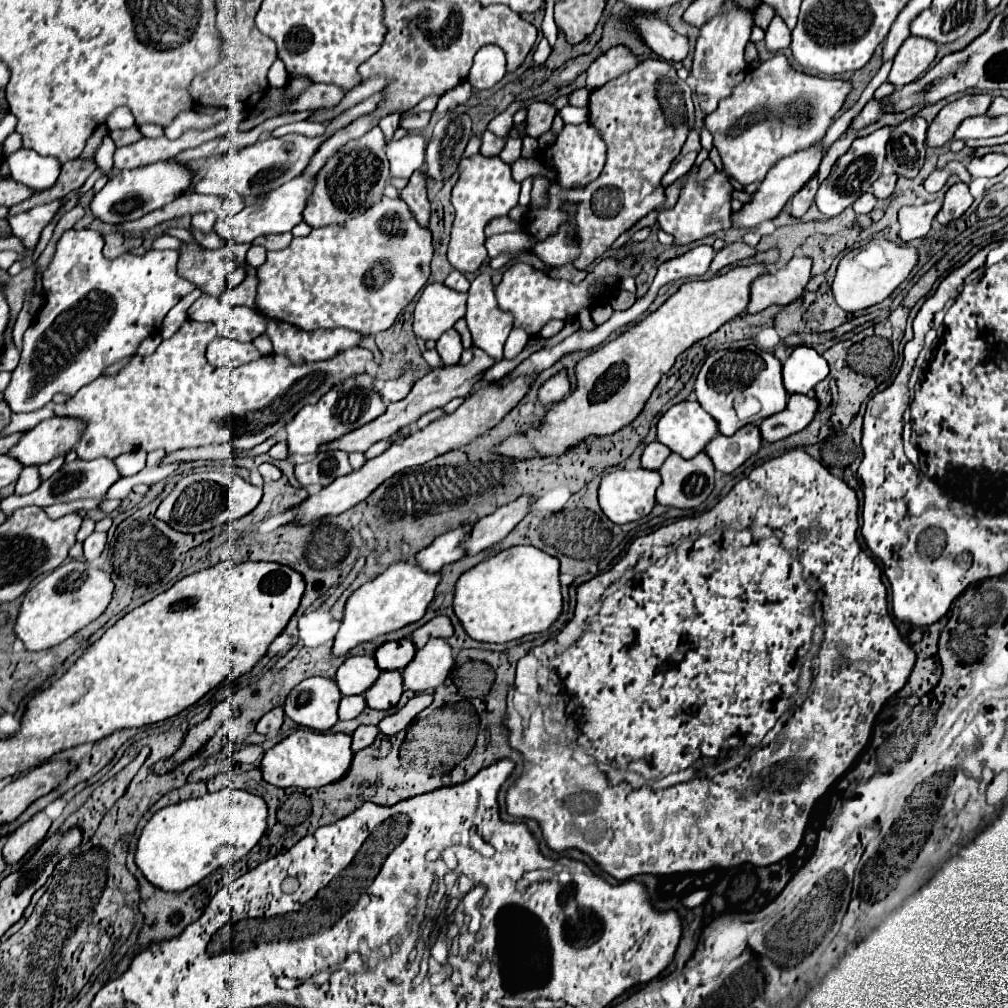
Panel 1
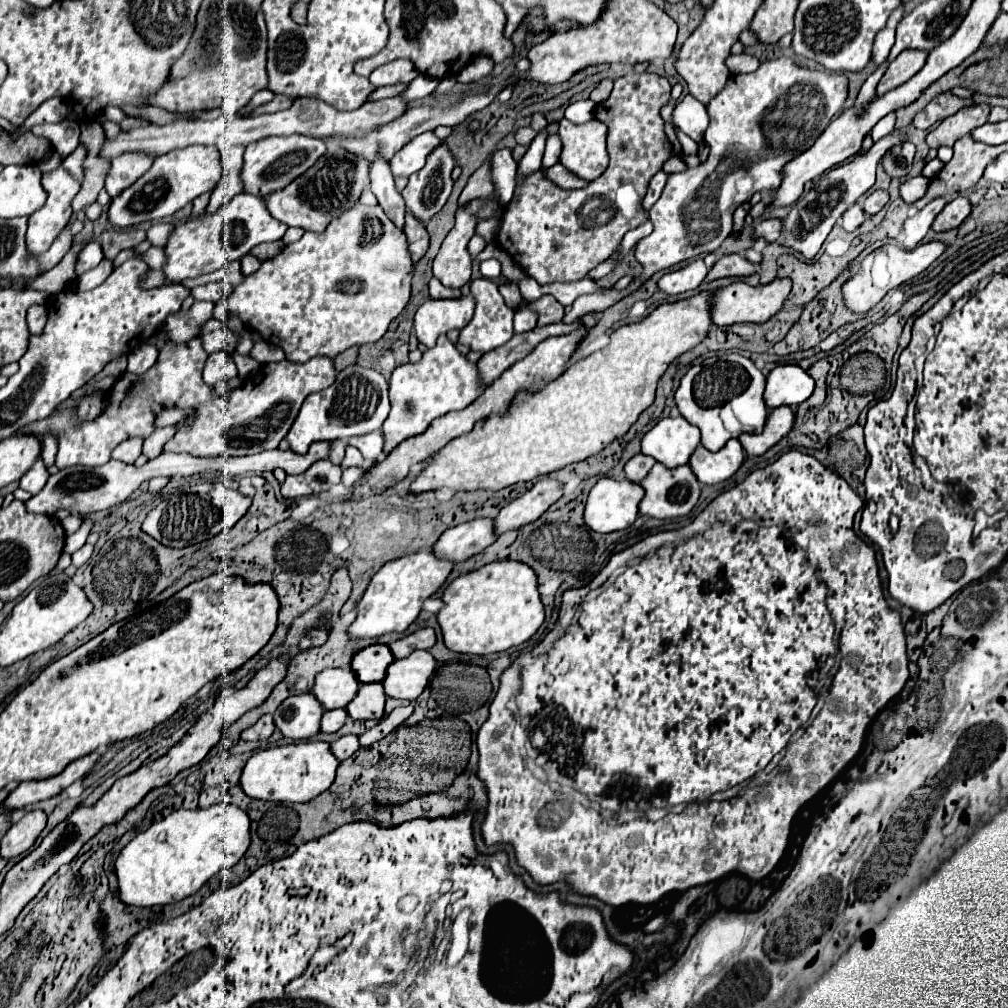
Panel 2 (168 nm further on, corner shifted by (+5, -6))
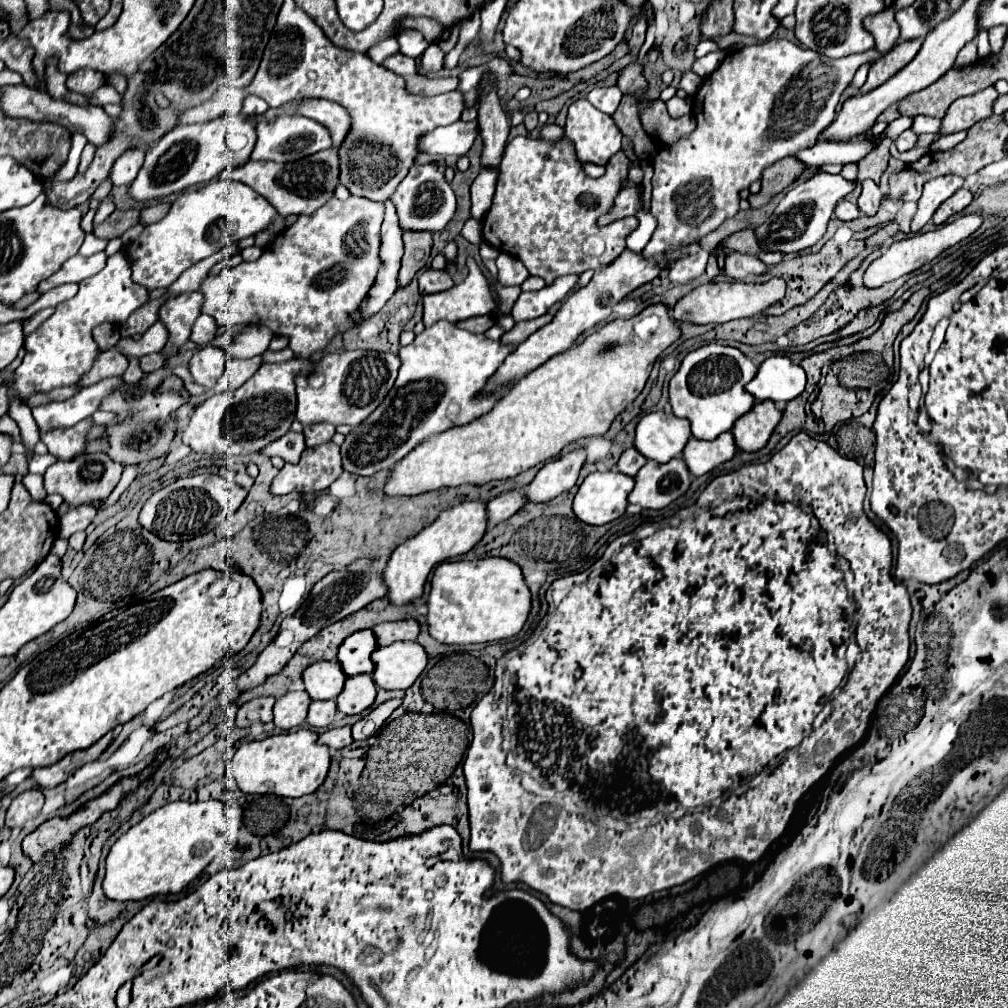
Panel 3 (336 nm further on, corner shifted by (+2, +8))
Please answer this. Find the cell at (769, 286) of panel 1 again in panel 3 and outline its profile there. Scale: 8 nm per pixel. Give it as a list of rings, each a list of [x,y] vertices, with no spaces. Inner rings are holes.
[[[771,278],[763,284],[747,284],[747,282],[707,282],[703,286],[693,288],[689,294],[677,300],[673,306],[675,320],[689,320],[695,324],[723,324],[733,318],[749,318],[765,312],[765,308],[773,306],[785,296],[785,280]]]

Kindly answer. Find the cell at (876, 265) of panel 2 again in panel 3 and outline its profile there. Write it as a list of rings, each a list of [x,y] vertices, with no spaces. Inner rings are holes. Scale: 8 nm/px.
[[[977,214],[959,216],[957,220],[947,222],[947,224],[943,224],[943,226],[937,228],[937,230],[931,230],[931,232],[925,232],[925,234],[917,234],[917,236],[913,236],[913,238],[903,238],[903,240],[893,242],[877,260],[873,260],[873,262],[869,264],[869,268],[867,268],[865,274],[863,274],[863,284],[865,284],[867,288],[879,288],[879,286],[883,286],[883,284],[887,284],[887,282],[891,282],[891,280],[897,280],[897,278],[901,278],[901,276],[905,276],[905,274],[911,274],[911,272],[919,270],[923,264],[927,264],[927,262],[931,262],[933,258],[937,258],[943,250],[947,250],[947,248],[955,246],[957,242],[965,240],[967,236],[971,236],[971,234],[981,226],[981,222],[983,222],[981,216],[977,216]]]

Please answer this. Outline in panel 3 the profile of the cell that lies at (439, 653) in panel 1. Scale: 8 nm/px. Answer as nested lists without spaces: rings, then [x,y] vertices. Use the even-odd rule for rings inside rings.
[[[393,642],[373,652],[373,680],[385,690],[407,690],[425,670],[429,656],[419,642]]]

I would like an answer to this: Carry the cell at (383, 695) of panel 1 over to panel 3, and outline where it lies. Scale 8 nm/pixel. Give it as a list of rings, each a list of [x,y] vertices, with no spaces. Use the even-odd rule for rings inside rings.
[[[357,674],[347,678],[341,694],[335,700],[339,712],[359,714],[375,702],[375,696],[377,696],[377,686],[373,684],[373,678],[369,674]]]

